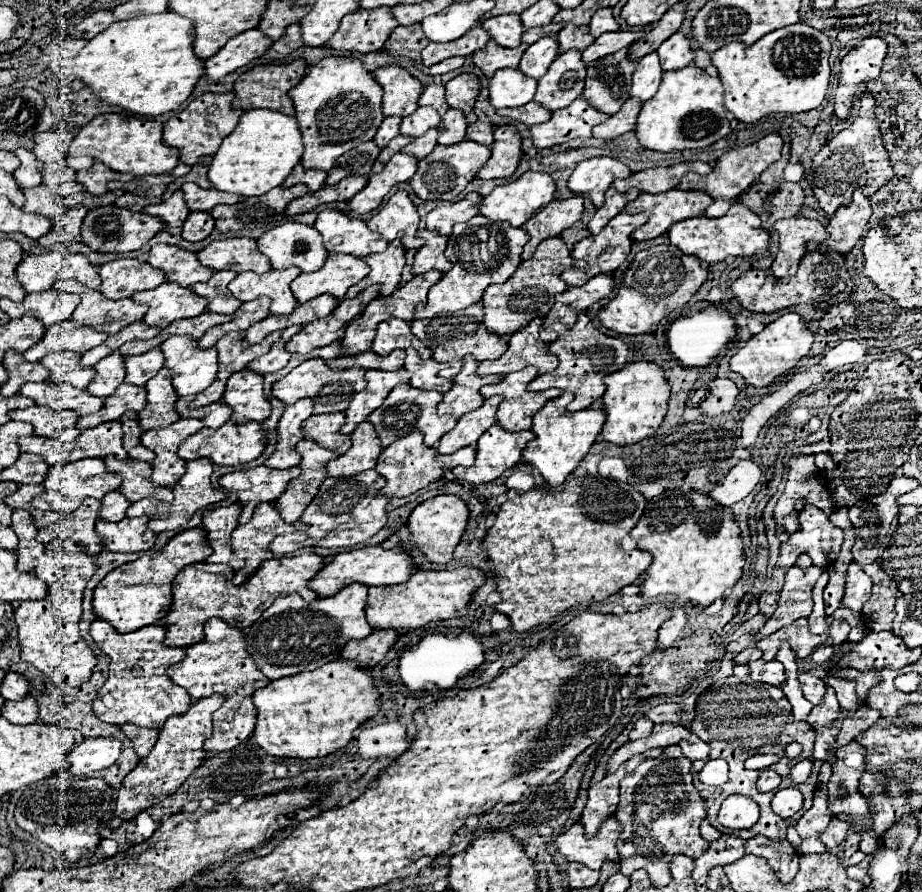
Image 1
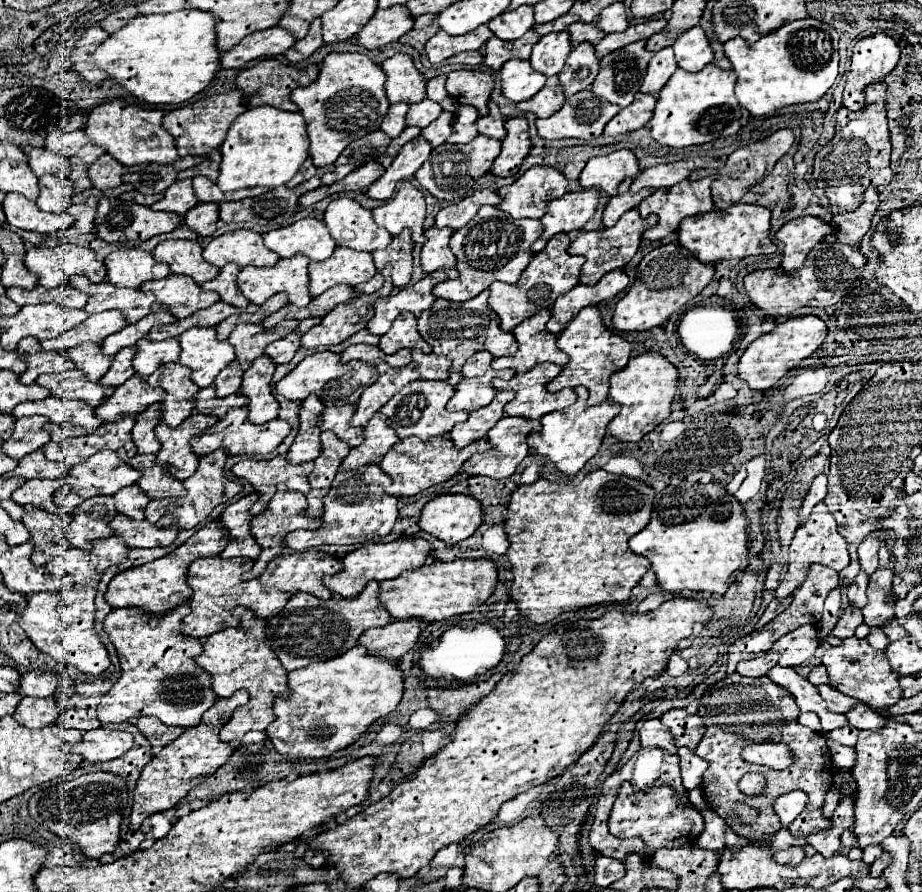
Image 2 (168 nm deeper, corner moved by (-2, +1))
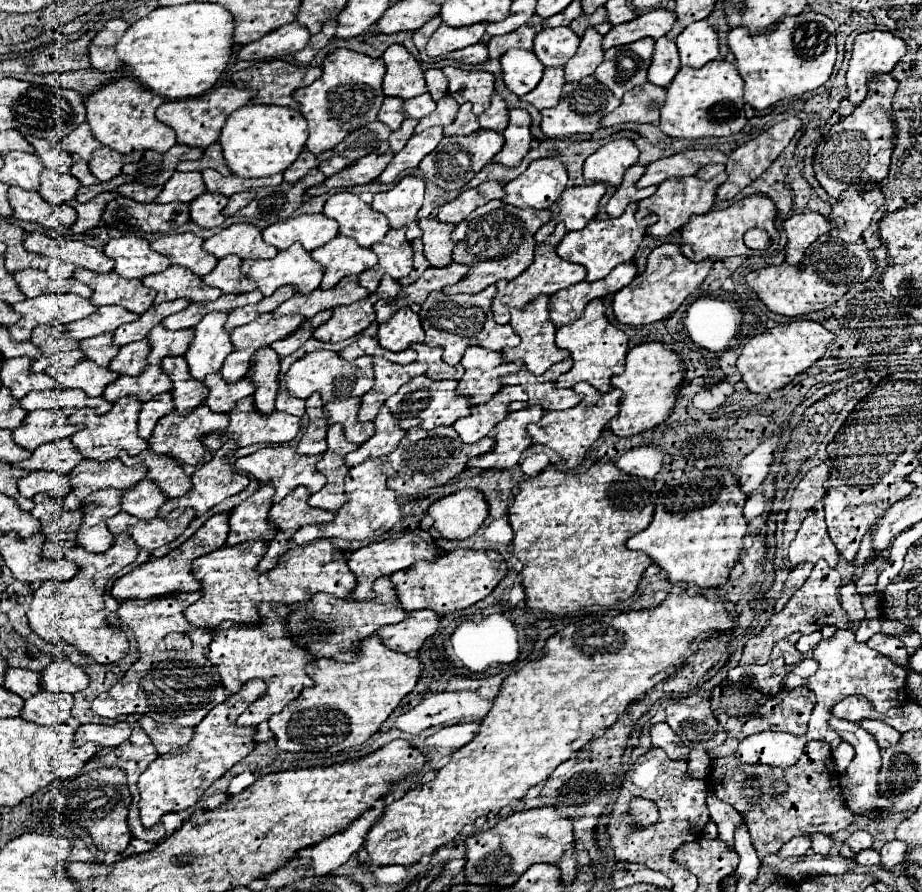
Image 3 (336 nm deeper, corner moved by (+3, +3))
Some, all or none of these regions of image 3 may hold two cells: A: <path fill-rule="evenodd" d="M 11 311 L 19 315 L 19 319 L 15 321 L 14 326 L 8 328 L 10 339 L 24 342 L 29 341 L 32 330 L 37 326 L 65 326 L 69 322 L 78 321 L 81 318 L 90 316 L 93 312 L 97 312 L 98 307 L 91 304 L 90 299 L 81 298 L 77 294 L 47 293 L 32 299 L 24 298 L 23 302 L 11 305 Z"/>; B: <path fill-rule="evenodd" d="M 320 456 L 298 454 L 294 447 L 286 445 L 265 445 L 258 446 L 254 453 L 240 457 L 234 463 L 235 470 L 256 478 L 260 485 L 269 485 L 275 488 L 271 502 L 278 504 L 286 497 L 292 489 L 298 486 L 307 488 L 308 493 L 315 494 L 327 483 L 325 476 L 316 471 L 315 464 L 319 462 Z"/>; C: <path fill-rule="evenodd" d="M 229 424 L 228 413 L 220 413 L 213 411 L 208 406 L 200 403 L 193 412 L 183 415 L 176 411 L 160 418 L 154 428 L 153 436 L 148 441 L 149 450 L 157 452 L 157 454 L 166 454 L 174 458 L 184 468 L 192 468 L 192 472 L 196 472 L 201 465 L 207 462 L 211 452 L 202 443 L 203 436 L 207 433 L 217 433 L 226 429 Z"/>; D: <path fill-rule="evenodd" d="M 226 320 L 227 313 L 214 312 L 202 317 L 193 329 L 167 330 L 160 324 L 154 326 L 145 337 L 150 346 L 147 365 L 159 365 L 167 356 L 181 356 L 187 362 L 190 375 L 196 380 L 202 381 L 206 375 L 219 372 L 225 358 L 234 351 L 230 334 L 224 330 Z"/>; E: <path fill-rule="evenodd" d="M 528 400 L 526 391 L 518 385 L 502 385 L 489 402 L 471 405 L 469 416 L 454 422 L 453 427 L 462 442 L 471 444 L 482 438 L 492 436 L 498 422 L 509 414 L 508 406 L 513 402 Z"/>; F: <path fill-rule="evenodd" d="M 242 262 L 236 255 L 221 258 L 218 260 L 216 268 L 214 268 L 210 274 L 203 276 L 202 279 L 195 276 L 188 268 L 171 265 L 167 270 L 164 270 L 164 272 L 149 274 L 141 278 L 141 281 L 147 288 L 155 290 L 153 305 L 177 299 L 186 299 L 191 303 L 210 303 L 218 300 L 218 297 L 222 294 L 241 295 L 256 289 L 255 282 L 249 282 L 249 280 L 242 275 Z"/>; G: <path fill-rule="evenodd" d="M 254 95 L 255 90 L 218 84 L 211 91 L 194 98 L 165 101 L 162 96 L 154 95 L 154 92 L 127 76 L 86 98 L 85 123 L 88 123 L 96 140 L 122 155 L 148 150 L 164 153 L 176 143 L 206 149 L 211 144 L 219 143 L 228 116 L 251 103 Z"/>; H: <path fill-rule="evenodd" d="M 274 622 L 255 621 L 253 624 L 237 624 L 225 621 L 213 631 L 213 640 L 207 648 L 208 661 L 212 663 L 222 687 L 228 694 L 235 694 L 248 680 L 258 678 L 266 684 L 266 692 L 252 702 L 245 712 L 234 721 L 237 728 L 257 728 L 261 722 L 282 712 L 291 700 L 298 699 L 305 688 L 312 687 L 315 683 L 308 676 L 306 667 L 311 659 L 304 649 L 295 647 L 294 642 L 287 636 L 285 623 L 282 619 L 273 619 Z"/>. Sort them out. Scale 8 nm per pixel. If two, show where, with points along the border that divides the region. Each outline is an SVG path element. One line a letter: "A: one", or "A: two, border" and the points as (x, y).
A: one
B: one
C: one
D: two, border (193, 329), (191, 339), (182, 354), (183, 356)
E: one
F: two, border (201, 279), (204, 283), (216, 287), (222, 293)
G: two, border (164, 100), (155, 110), (154, 114), (175, 133), (177, 142)
H: one

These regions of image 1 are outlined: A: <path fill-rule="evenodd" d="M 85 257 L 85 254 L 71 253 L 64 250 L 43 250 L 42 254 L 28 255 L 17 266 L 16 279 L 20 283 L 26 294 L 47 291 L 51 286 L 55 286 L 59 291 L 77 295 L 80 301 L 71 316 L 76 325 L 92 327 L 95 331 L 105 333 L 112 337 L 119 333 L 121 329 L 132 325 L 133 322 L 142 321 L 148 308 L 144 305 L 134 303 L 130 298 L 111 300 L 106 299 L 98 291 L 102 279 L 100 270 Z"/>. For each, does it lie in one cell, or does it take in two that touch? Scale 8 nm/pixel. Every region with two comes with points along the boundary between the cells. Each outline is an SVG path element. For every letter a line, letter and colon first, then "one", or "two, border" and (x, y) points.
A: two, border (53, 285), (58, 280), (76, 278), (85, 285), (97, 290)

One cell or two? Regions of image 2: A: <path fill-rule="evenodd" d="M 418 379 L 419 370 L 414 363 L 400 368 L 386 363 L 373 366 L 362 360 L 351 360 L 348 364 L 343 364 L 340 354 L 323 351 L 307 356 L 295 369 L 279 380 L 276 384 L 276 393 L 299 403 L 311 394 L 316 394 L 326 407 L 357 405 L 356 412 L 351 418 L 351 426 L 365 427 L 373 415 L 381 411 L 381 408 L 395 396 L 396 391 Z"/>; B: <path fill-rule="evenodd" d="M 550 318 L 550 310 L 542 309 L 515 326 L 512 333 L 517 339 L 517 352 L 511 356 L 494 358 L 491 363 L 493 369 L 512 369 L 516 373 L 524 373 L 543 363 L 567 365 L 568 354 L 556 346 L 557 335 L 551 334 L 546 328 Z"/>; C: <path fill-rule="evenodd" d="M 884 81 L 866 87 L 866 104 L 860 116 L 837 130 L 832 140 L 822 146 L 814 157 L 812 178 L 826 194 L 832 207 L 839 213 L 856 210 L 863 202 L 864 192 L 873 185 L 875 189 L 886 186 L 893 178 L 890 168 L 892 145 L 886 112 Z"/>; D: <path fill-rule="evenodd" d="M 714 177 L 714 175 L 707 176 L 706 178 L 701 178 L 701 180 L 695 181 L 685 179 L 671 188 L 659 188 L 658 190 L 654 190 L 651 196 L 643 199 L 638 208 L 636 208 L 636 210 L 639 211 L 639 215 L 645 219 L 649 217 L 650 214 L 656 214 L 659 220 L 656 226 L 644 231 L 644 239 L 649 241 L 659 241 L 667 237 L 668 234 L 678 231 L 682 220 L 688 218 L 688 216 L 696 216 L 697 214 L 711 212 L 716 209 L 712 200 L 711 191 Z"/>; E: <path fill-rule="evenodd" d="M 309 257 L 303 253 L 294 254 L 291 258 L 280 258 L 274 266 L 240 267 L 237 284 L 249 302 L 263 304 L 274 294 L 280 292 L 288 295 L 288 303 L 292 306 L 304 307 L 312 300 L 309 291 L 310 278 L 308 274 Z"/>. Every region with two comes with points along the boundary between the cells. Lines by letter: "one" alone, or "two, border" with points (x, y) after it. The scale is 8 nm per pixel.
A: two, border (376, 366), (378, 377), (362, 390), (357, 404)
B: one
C: one
D: one
E: one

